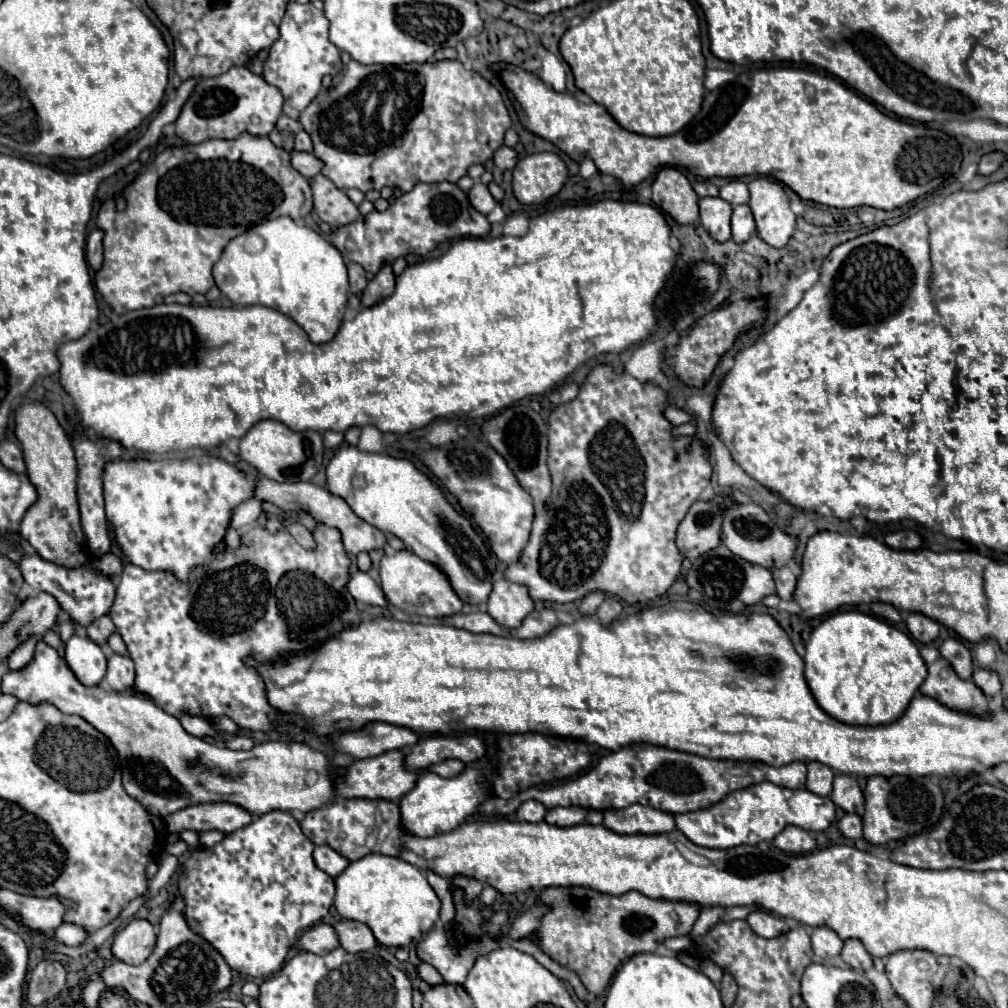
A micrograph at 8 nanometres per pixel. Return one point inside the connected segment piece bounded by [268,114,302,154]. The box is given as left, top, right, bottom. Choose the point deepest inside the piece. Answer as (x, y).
(283, 134)

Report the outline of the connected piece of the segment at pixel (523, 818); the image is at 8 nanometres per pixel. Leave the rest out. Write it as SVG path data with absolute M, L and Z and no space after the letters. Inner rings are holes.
M528 800L516 810L516 816L518 822L542 822L546 816L546 808L536 800Z

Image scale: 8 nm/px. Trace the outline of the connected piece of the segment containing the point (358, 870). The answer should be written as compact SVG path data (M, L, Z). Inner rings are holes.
M368 854L336 876L334 906L342 918L366 924L378 944L402 948L418 942L440 918L440 898L416 866L380 854Z

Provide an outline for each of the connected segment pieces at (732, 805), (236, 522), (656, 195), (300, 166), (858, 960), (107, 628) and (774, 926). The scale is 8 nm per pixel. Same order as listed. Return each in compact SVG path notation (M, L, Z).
M760 782L744 790L736 790L706 810L674 816L676 828L690 842L704 848L734 848L742 844L756 846L762 840L772 840L786 826L798 826L804 830L820 832L826 830L834 822L834 818L836 806L830 798L812 794L810 790L780 788L772 782Z
M250 498L250 500L242 502L242 504L234 510L230 526L232 526L232 528L250 526L250 524L254 524L262 514L264 514L264 510L262 510L262 502L260 502L260 500Z
M662 168L652 182L652 202L678 224L696 224L698 196L678 168Z
M294 152L292 166L306 178L314 178L322 172L322 162L314 154L306 154L306 152Z
M850 938L850 940L844 942L840 956L854 970L870 970L872 968L872 956L864 948L864 944L856 938Z
M102 616L102 618L94 620L94 622L86 628L86 632L88 632L88 638L94 640L94 644L104 646L106 640L116 632L116 628L114 628L114 622L110 620L110 616Z
M756 910L756 912L748 914L746 920L752 926L752 930L762 938L776 938L776 936L790 930L790 926L788 926L788 922L784 918L774 916L774 914L766 912L766 910Z

